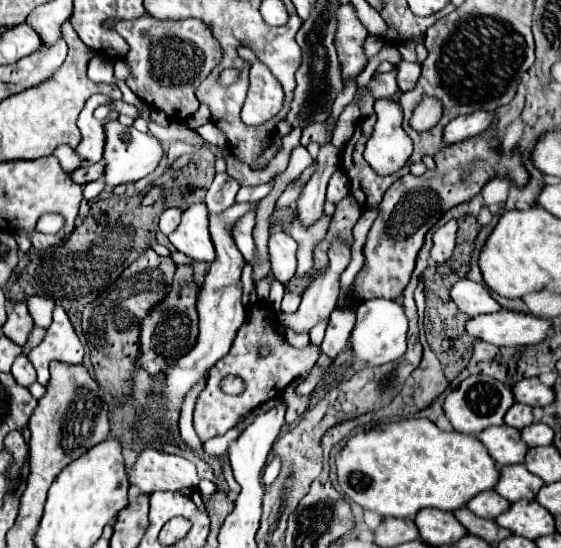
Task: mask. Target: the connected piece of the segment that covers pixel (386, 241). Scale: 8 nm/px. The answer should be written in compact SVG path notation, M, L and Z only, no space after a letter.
M478 135L478 139L468 139L464 143L444 147L438 153L438 167L434 171L426 171L420 177L408 173L398 179L386 191L380 203L380 213L368 231L362 251L366 261L362 271L356 275L350 293L354 297L360 297L362 301L374 297L396 301L410 281L418 249L424 241L424 233L442 217L444 211L474 197L498 173L506 175L516 185L524 185L528 181L528 173L522 167L522 159L518 153L510 153L504 157L498 149L494 151L490 139Z

